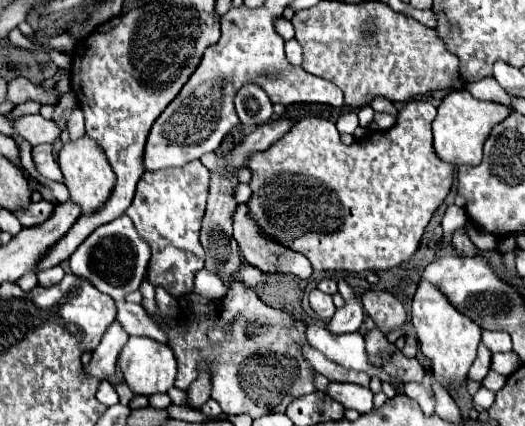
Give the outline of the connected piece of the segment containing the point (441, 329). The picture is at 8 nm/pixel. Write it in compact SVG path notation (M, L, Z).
M425 279L419 283L419 289L413 297L411 319L417 331L421 353L431 361L431 369L437 381L449 387L449 391L457 389L459 383L467 377L471 363L475 361L483 329L475 321L467 319L467 315L457 311L451 305L451 301L443 295L443 291L439 291L439 287L435 287L433 283L427 283Z

